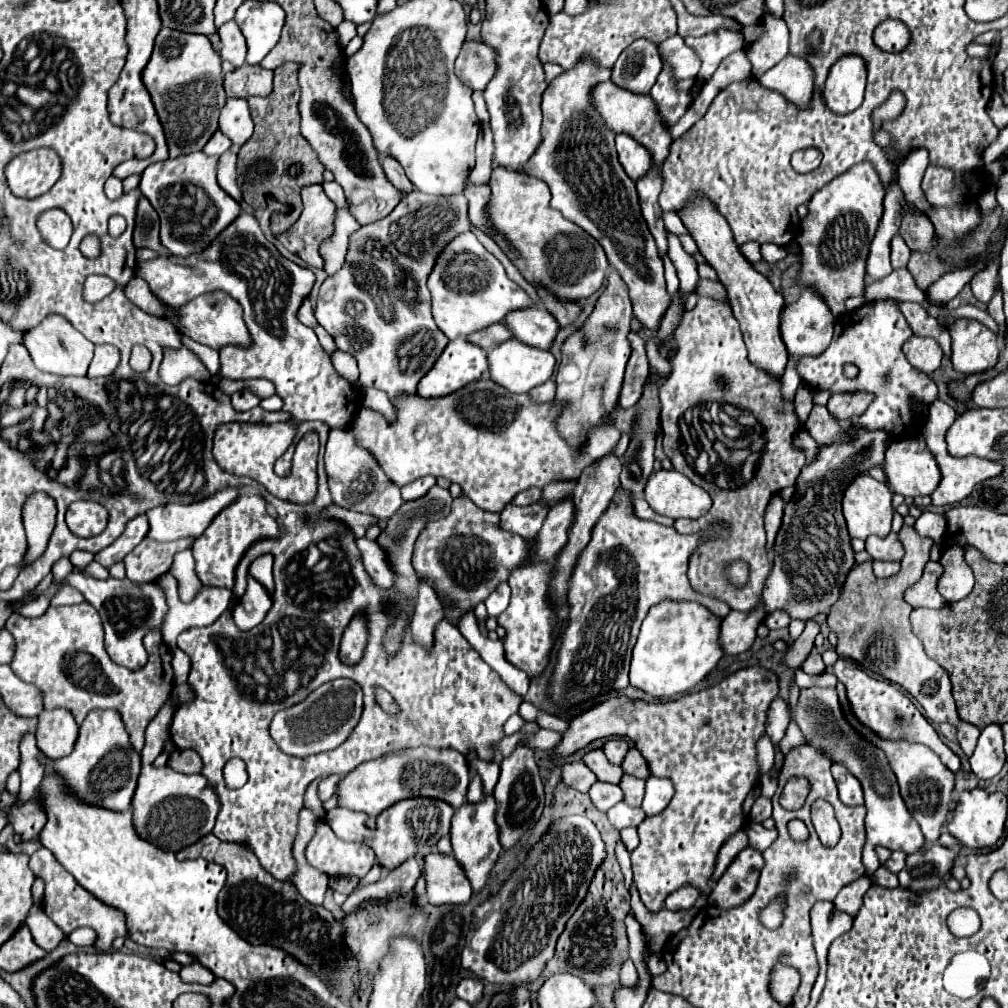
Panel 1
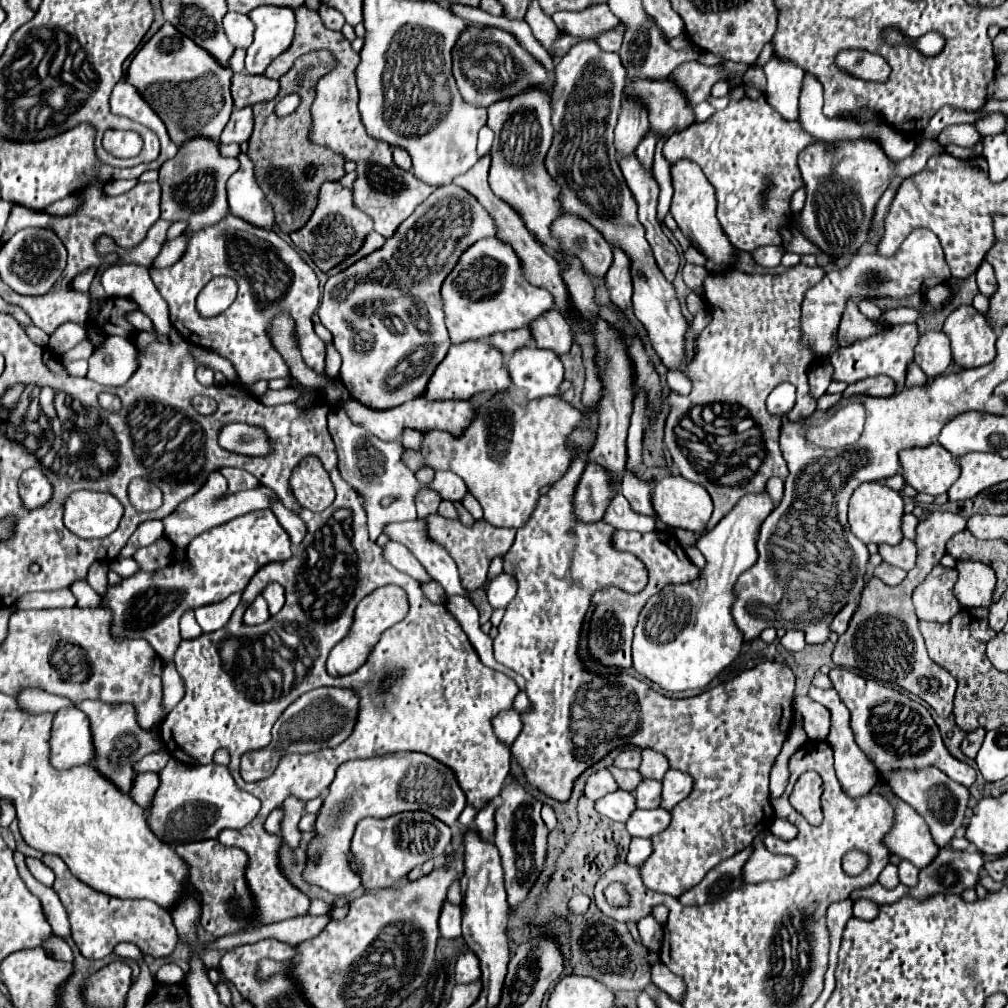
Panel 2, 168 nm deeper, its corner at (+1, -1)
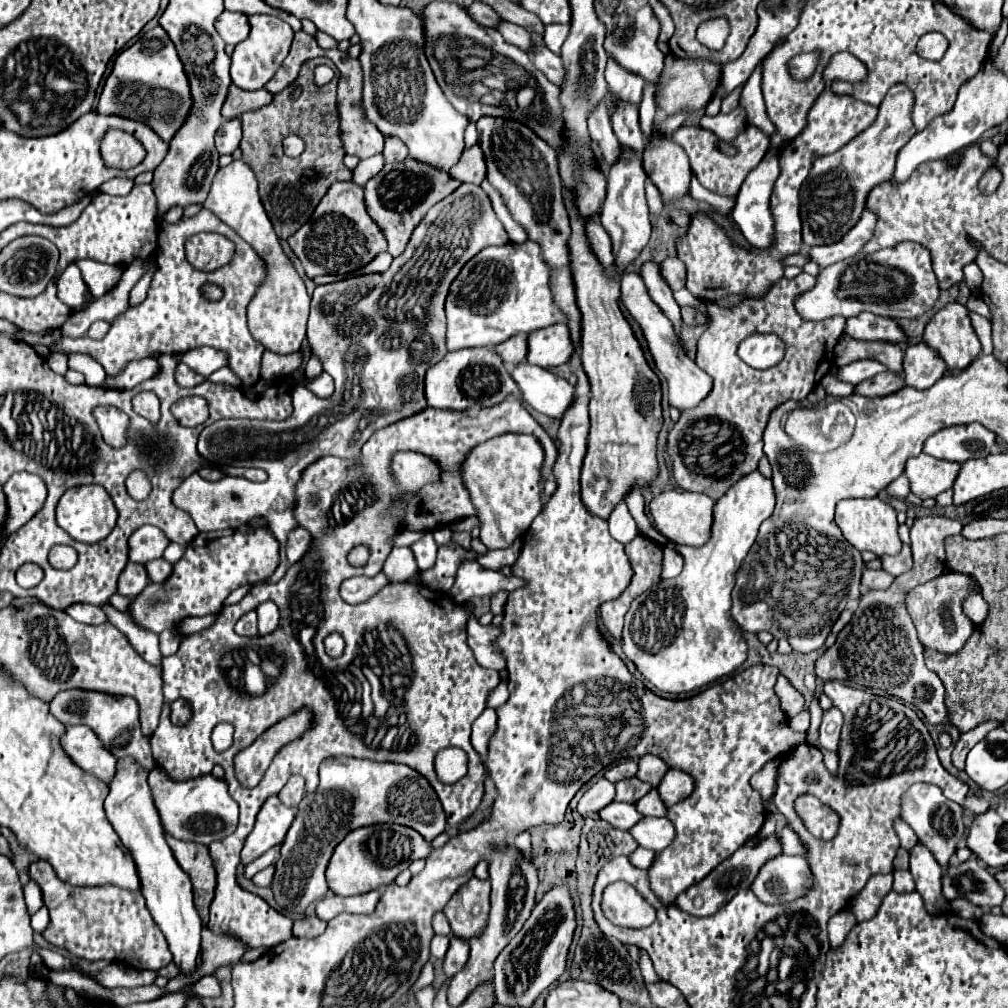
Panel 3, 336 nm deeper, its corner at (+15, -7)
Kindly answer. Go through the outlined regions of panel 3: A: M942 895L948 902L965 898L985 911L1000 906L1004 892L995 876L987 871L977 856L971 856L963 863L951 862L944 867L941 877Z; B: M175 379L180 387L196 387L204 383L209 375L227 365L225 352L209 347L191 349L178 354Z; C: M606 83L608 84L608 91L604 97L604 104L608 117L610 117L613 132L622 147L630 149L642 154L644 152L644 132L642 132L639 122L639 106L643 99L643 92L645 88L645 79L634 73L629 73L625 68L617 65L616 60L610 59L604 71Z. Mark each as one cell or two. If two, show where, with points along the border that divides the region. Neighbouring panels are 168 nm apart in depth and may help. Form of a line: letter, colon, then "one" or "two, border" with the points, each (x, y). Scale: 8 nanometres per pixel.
A: one
B: two, border (179, 362), (184, 362), (205, 378)
C: two, border (638, 107), (632, 103), (622, 103), (611, 114), (611, 118)

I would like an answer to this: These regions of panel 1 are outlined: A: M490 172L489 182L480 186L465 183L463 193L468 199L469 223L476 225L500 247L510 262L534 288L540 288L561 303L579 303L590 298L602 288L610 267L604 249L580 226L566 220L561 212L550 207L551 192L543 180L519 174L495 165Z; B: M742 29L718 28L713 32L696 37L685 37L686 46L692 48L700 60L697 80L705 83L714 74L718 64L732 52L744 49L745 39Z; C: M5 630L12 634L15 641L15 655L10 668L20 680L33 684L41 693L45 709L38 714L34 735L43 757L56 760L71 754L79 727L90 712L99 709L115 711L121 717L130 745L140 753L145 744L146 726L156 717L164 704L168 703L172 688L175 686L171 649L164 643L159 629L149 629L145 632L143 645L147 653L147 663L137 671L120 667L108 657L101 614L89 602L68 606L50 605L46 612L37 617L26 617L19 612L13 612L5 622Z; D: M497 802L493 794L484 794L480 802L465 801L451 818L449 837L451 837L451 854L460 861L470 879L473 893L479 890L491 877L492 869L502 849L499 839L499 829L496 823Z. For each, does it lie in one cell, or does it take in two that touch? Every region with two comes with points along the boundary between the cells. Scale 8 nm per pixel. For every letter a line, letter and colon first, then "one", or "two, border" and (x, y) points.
A: two, border (487, 182), (490, 197), (484, 205), (484, 213), (488, 218), (489, 234)
B: one
C: two, border (45, 709), (51, 710), (62, 707), (79, 726)
D: one

